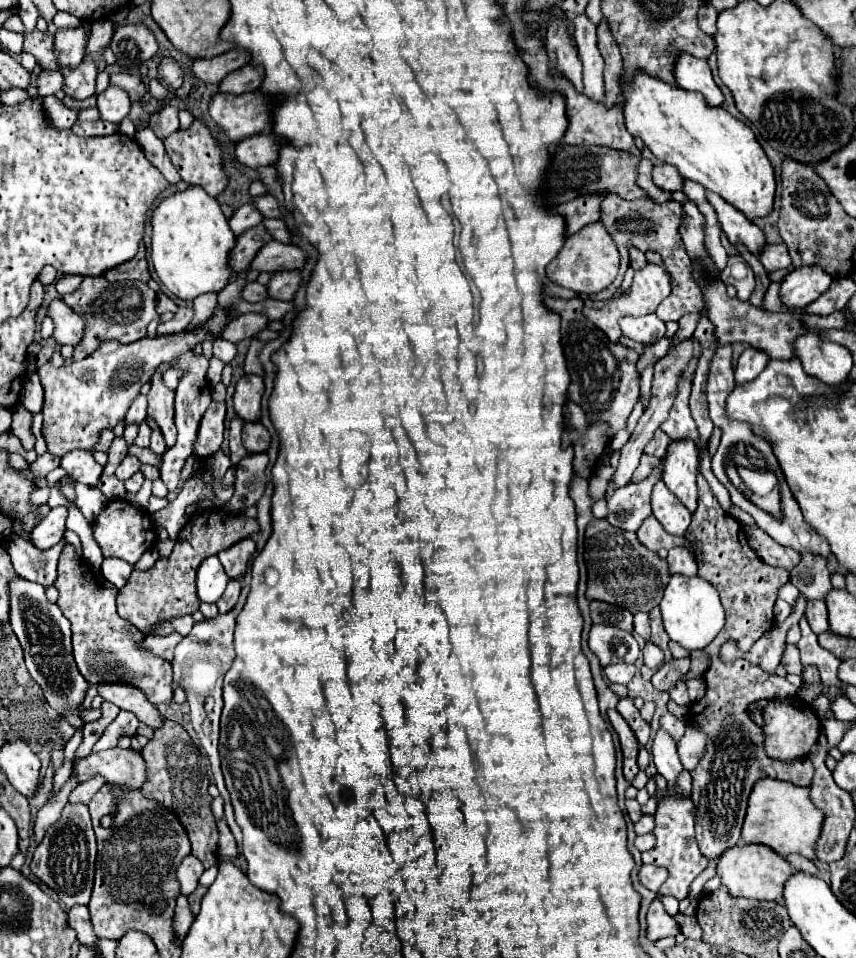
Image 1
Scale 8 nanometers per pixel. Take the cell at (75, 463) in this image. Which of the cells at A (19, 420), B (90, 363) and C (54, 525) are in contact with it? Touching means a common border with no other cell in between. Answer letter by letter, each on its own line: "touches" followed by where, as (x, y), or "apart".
A: apart
B: touches (76, 449)
C: apart

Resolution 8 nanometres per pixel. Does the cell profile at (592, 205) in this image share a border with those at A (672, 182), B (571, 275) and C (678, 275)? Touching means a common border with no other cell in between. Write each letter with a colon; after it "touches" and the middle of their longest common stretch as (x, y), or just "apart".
A: apart
B: touches (582, 228)
C: touches (599, 207)

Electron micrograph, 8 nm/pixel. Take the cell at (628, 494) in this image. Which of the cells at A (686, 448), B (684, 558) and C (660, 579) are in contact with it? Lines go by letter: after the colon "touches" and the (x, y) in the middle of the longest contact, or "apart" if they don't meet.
A: touches (663, 469)
B: apart
C: touches (618, 527)

